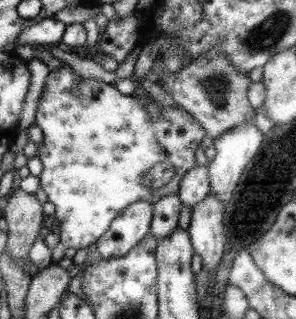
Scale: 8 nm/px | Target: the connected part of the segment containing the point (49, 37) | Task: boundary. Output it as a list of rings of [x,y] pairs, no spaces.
[[[49,17],[28,27],[18,36],[16,46],[29,44],[34,48],[44,48],[48,44],[61,45],[62,36],[67,25],[57,18]]]

